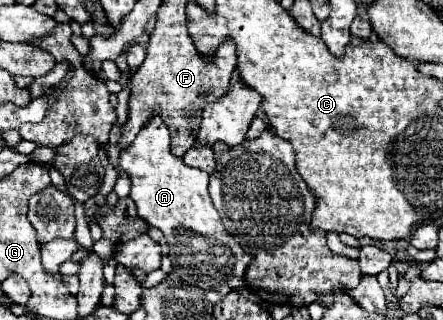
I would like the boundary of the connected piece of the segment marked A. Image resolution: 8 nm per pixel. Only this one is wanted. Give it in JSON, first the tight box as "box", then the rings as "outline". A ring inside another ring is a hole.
{"box":[119,117,253,293],"outline":[[[153,117],[135,137],[135,141],[121,153],[119,165],[131,177],[131,199],[137,205],[137,215],[157,227],[167,243],[169,257],[173,261],[173,273],[187,281],[205,281],[209,285],[197,285],[201,289],[213,289],[229,293],[245,289],[245,271],[253,257],[227,233],[207,193],[209,175],[205,171],[187,167],[181,159],[171,155],[169,131],[161,117]]]}

